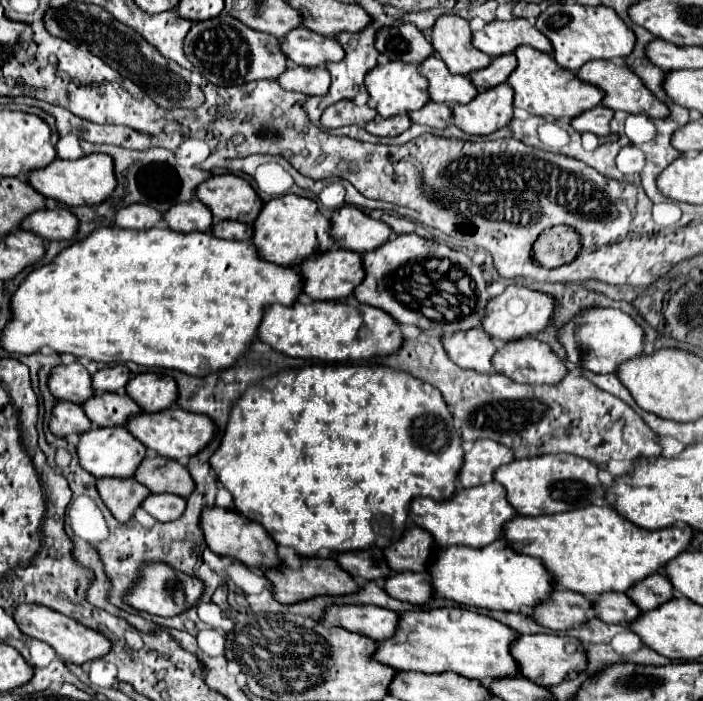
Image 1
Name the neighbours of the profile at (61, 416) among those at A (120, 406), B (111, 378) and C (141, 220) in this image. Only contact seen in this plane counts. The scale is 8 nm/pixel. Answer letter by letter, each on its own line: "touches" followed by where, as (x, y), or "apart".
A: touches (87, 415)
B: apart
C: apart

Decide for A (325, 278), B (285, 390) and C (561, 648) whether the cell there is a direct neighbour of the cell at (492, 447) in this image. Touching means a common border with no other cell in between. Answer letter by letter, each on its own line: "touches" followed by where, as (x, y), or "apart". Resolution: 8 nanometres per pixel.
A: apart
B: touches (460, 470)
C: apart

